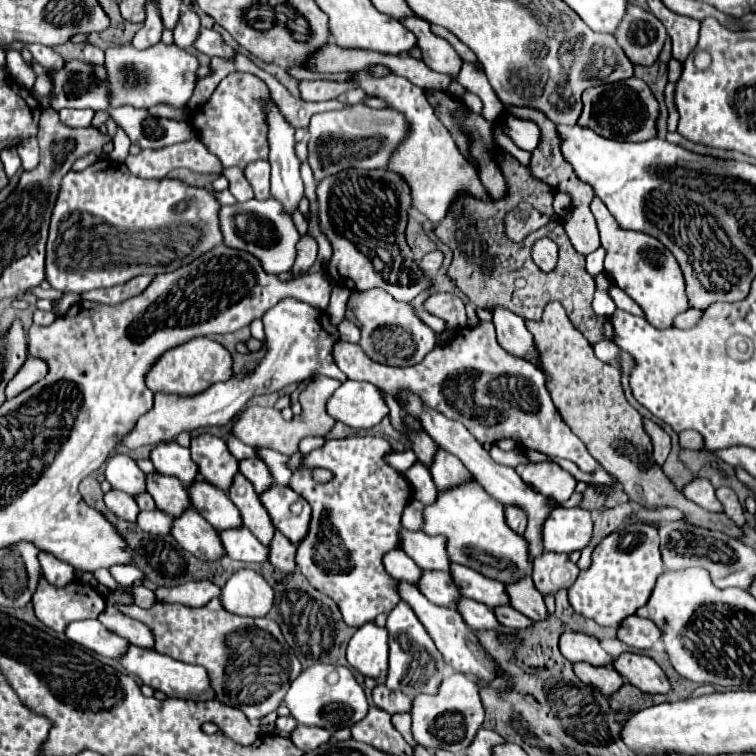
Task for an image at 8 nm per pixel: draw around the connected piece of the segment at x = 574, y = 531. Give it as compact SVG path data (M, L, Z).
M556 504L554 514L546 520L546 528L542 530L542 540L544 540L544 550L552 550L558 554L570 554L574 550L584 550L592 538L592 518L588 510L582 508L562 508Z

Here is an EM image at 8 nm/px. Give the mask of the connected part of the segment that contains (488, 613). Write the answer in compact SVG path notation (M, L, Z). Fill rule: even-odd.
M460 596L454 602L458 614L462 616L462 620L472 628L472 630L490 630L494 626L498 626L498 620L494 618L494 612L476 600L470 600L466 596Z

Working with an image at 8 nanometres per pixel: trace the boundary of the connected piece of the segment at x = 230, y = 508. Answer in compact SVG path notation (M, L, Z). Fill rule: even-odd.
M196 480L188 486L188 496L192 506L216 528L228 530L230 526L240 526L242 518L238 508L230 502L228 494L212 486L206 480Z

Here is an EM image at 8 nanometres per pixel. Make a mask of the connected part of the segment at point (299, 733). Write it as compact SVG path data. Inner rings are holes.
M298 726L294 732L292 732L292 742L310 752L310 750L316 750L318 746L322 746L324 742L328 742L332 738L332 732L330 730L324 730L324 728L318 728L318 726Z

